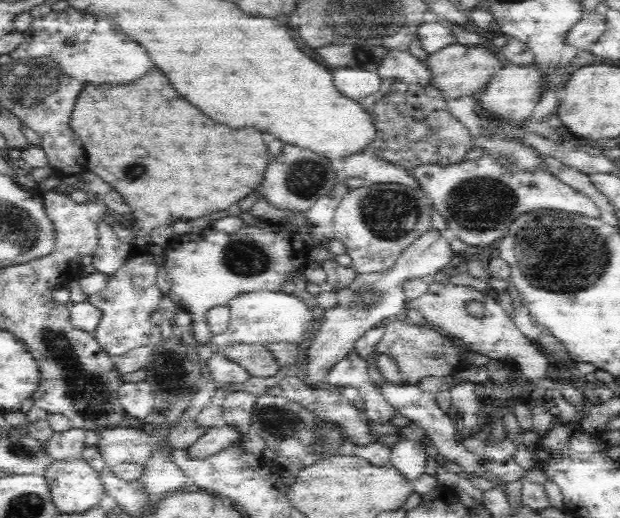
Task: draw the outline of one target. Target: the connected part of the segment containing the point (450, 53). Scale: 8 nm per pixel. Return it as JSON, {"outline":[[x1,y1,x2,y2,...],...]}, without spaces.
{"outline":[[450,45,450,47,444,47,442,51,430,55,426,65,428,65,428,73,430,73,430,81,428,81,426,89,436,93,434,95,436,99,454,101,454,99,462,99,468,95,470,97,480,95,480,91,490,83,490,79,500,71,504,61,498,55,492,55,484,47]]}

